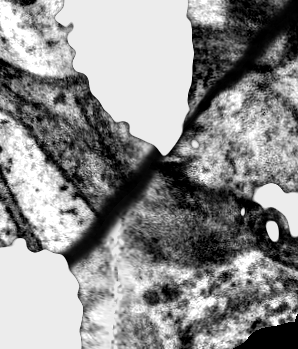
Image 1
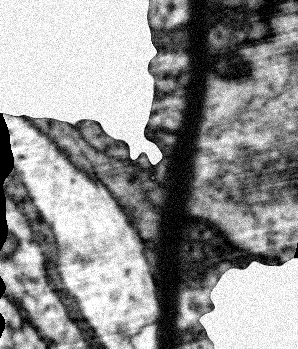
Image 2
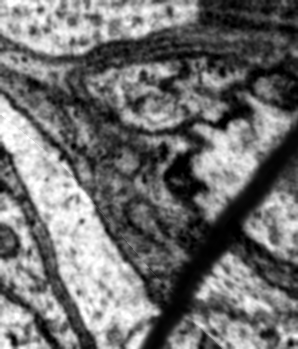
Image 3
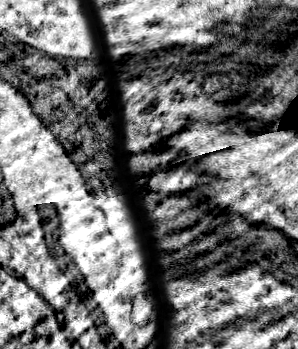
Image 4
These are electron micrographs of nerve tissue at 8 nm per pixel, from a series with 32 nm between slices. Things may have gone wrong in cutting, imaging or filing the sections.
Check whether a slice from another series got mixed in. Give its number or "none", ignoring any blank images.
none

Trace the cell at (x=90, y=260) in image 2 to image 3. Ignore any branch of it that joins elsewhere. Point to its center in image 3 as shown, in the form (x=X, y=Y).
(x=89, y=267)

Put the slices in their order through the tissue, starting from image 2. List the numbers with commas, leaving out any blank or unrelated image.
2, 3, 1, 4

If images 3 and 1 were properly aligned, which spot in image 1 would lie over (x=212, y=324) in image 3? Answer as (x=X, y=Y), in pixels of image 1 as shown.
(x=227, y=332)

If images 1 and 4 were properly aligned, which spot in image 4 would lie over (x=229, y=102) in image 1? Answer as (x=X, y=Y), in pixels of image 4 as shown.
(x=208, y=133)

